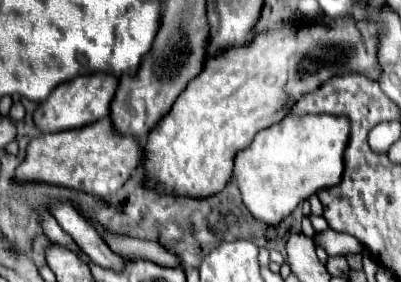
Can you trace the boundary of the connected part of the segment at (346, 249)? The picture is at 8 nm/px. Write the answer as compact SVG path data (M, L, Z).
M332 229L318 233L314 237L314 241L318 245L322 245L326 253L332 253L332 255L350 255L350 253L362 253L364 251L364 247L360 245L360 241L356 241L350 235L336 233Z

